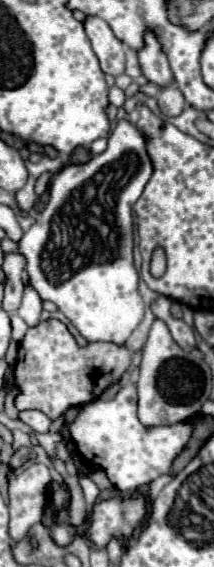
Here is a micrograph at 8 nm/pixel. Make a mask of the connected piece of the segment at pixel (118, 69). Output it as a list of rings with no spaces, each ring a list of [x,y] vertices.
[[[89,16],[85,20],[85,32],[101,62],[101,70],[113,76],[123,74],[125,72],[125,48],[113,36],[113,30],[109,28],[109,24],[103,18]]]

